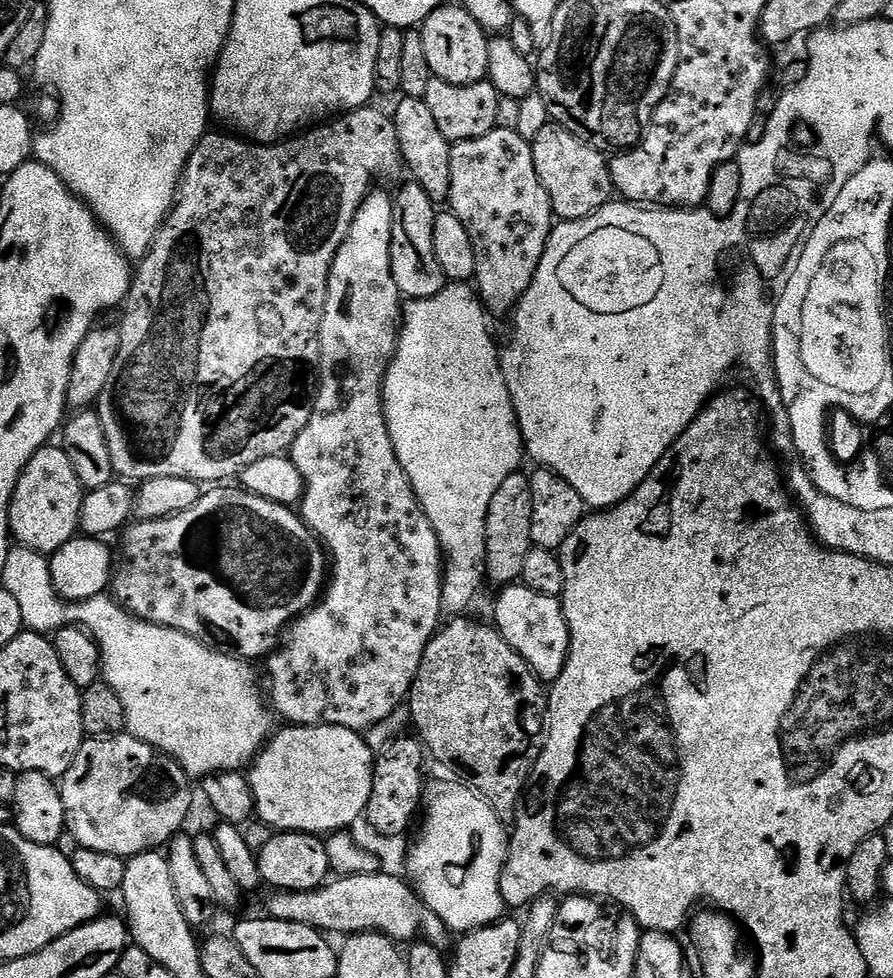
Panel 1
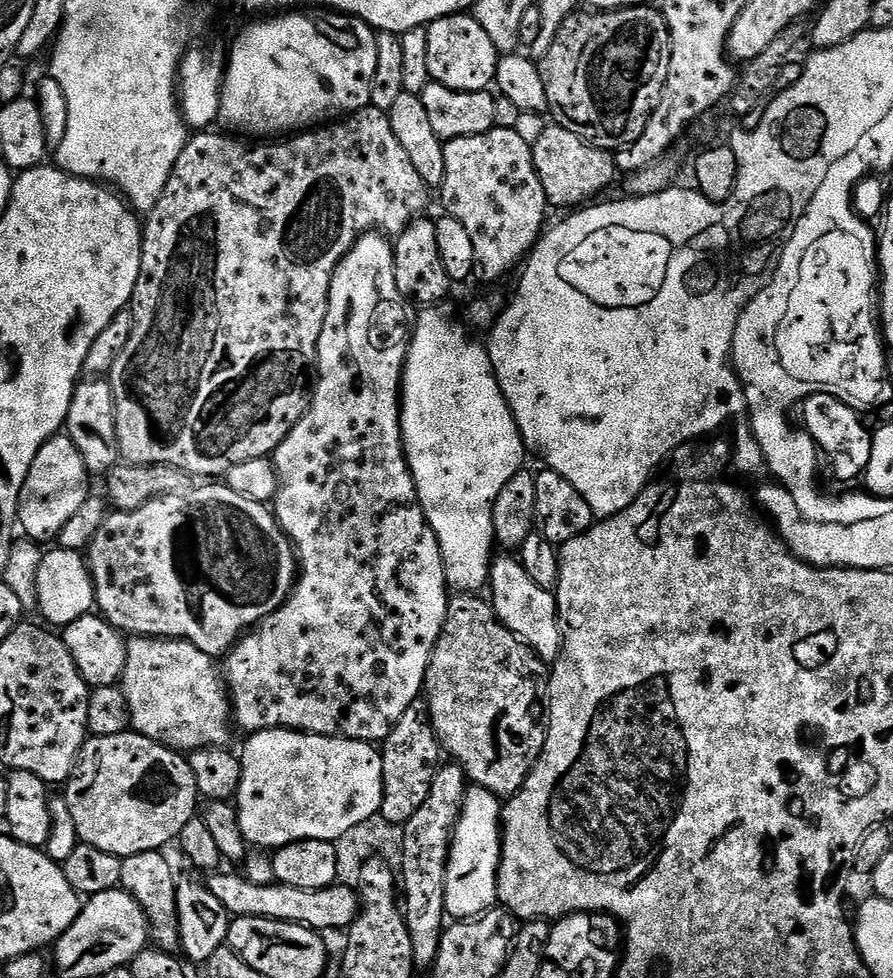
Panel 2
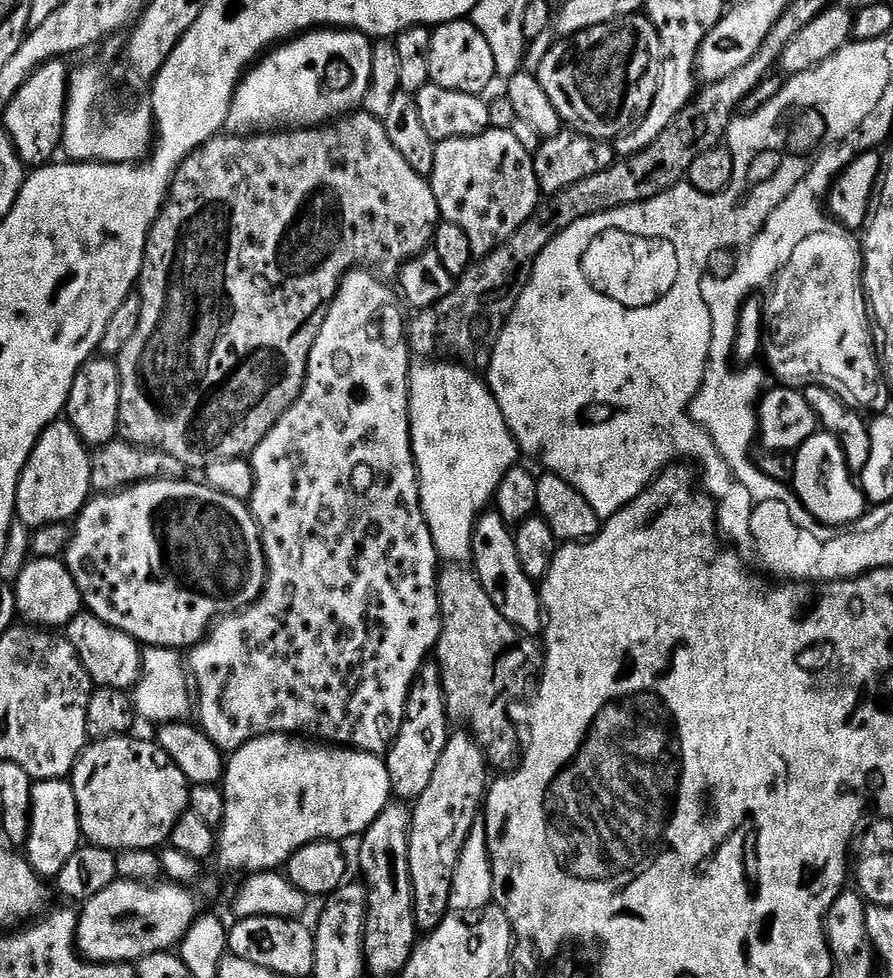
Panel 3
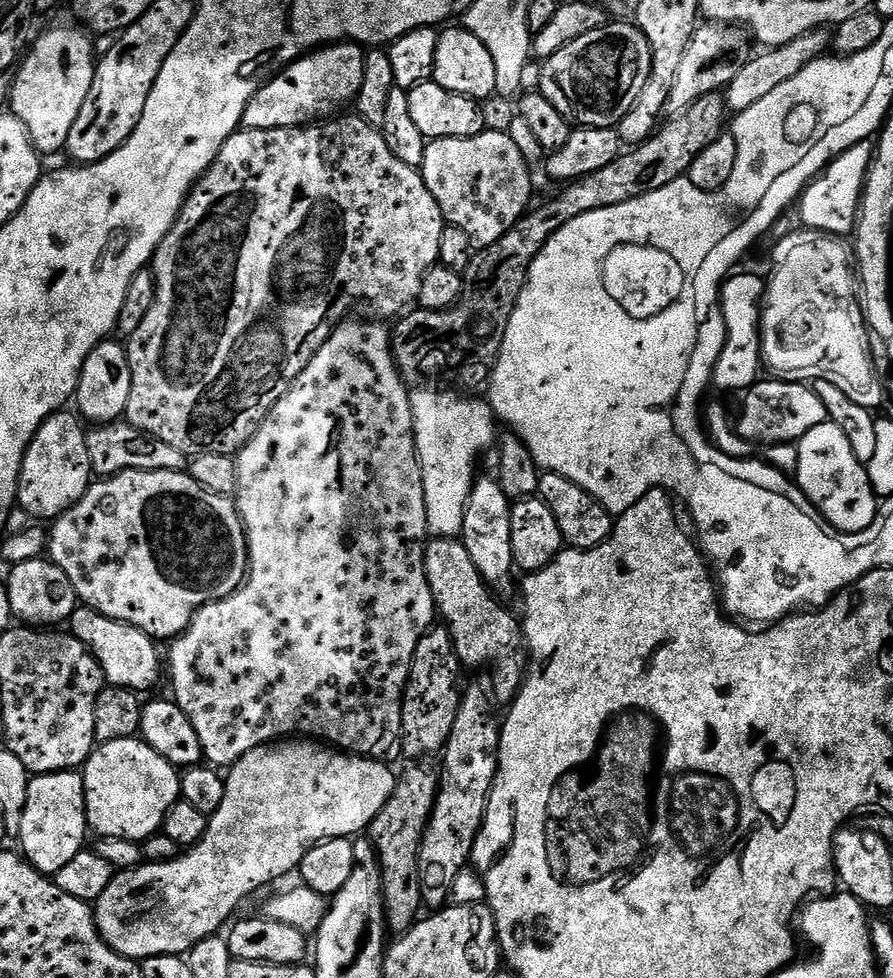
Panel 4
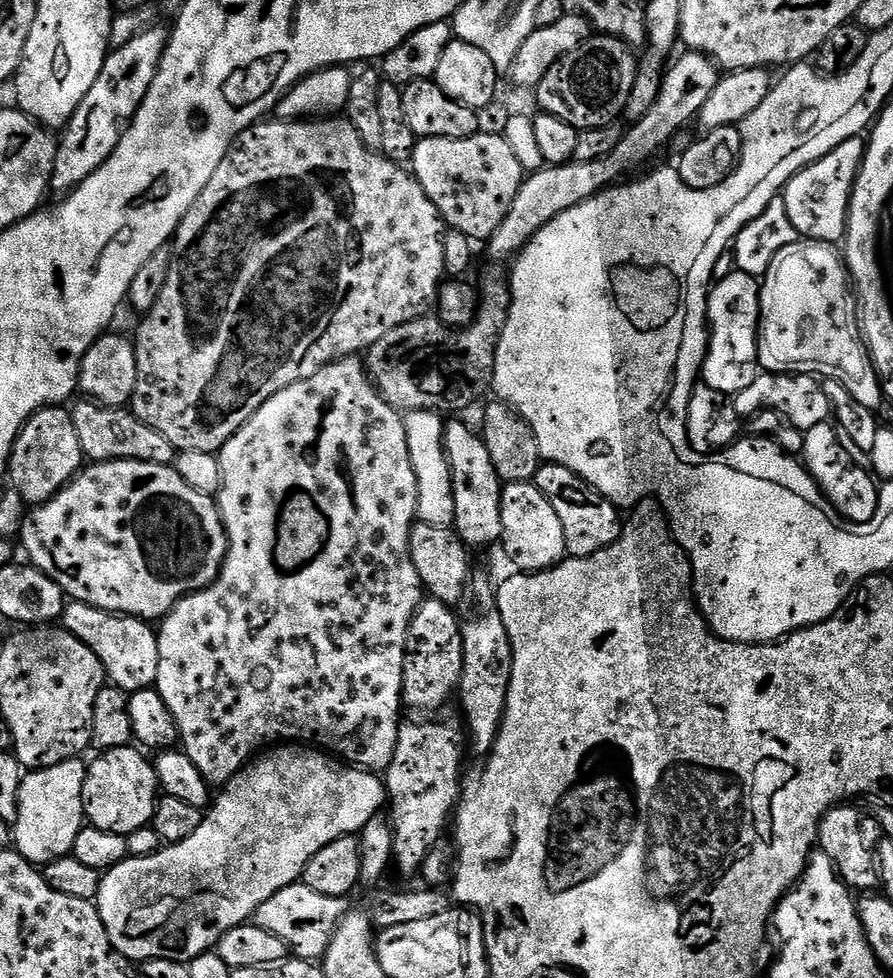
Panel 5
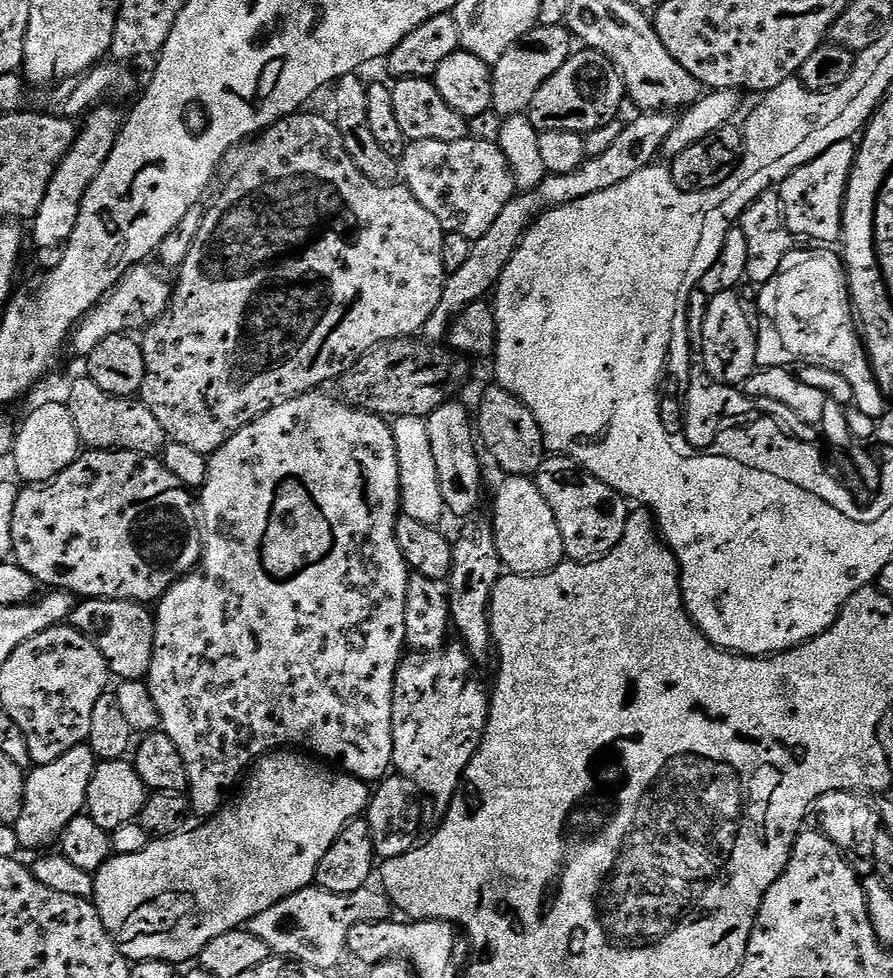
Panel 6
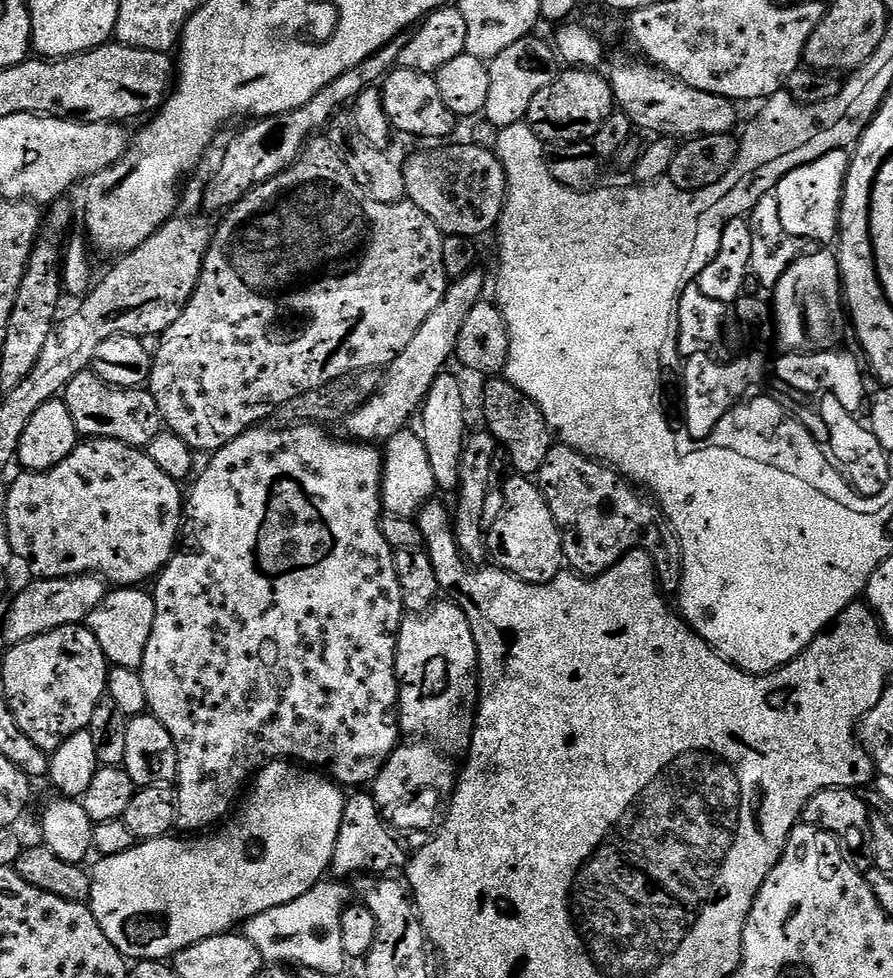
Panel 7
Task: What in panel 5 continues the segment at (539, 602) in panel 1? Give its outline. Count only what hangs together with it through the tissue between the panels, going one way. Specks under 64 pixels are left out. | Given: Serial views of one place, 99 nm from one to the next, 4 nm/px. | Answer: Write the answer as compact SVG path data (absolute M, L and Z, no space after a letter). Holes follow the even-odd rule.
M448 420L444 426L444 447L447 453L448 469L452 471L452 497L454 498L454 527L456 533L469 546L475 544L492 544L500 540L502 534L502 481L494 470L490 450L486 450L483 435L472 432L468 424L460 420Z

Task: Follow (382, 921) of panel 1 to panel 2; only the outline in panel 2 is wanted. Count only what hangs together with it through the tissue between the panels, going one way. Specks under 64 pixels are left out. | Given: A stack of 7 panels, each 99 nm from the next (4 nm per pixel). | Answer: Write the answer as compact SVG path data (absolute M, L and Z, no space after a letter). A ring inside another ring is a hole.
M217 870L207 877L206 883L210 894L222 902L229 917L249 916L250 918L270 918L278 922L291 924L305 924L321 934L329 934L335 928L346 930L356 921L356 914L360 911L360 901L355 887L344 882L337 882L331 888L318 890L298 890L298 886L270 883L268 885L254 885L243 874L235 876L232 872Z

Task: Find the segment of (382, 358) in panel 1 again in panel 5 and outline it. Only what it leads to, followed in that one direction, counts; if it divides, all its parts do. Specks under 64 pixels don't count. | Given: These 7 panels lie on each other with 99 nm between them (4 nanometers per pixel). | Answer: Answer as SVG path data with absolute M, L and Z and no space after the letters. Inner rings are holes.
M359 355L344 356L340 360L335 360L326 366L322 366L322 370L318 370L318 374L314 374L305 380L294 382L290 386L286 386L286 390L278 390L278 394L274 394L274 398L262 402L260 409L220 447L218 455L220 457L220 465L222 466L222 486L220 487L218 503L220 505L220 517L228 535L228 553L224 559L224 565L220 571L220 576L211 586L203 588L201 592L191 592L189 596L181 598L173 606L172 611L163 620L159 621L158 624L158 654L160 657L158 658L158 678L154 687L156 693L162 698L162 702L166 702L170 714L174 714L174 722L180 731L182 751L188 755L190 762L194 762L194 766L198 766L198 770L202 770L202 776L212 786L227 784L228 780L234 778L234 774L238 774L240 769L249 760L253 759L257 753L267 749L269 746L275 745L277 742L303 742L305 745L327 750L333 757L339 758L349 765L359 766L365 770L387 770L394 758L394 750L396 749L402 723L402 717L400 717L400 708L402 709L402 697L404 695L402 690L402 670L404 669L404 656L406 654L410 622L414 618L421 600L425 599L426 596L424 586L418 578L418 570L414 566L410 551L412 525L417 523L418 520L416 514L416 507L418 506L418 478L410 458L410 446L406 438L404 416L400 409L389 404L385 400L384 395L380 393L380 389L376 387L365 361Z

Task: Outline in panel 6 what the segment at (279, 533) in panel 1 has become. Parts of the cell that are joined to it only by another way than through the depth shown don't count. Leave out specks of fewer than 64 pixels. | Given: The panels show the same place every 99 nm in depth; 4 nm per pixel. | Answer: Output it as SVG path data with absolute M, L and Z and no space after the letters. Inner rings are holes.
M88 450L78 457L62 474L55 476L49 484L37 484L20 488L18 502L14 502L14 546L12 556L26 574L35 578L37 585L47 586L52 590L71 592L73 597L90 600L137 600L139 604L148 606L159 602L182 577L196 569L204 554L202 524L198 519L198 504L193 493L182 488L178 478L166 470L159 459L151 456L140 456L137 452L102 452Z

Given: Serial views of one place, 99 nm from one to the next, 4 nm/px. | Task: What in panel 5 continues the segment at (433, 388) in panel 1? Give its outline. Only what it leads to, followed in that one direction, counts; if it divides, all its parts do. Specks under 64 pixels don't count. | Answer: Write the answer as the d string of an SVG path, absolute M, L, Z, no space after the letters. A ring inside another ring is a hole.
M437 411L409 412L404 416L406 438L410 446L410 458L418 478L417 517L423 523L449 526L454 521L454 498L452 497L452 471L448 469L444 447L445 421Z

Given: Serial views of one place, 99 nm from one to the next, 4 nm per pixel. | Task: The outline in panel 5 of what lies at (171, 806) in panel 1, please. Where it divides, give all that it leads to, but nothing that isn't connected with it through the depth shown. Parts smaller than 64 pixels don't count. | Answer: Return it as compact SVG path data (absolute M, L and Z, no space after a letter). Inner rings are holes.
M139 747L115 748L99 753L93 764L87 765L88 773L82 790L84 814L87 823L110 834L129 836L134 830L142 830L152 823L156 802L161 795L160 779L156 777L156 765L143 756Z

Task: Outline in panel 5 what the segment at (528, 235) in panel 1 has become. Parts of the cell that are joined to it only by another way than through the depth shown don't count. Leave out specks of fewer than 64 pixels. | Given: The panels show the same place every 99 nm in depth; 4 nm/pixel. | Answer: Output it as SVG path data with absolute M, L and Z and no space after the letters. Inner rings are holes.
M477 134L470 138L417 139L412 152L410 171L426 190L430 202L438 206L445 225L453 232L461 232L474 242L487 241L502 226L502 218L510 214L514 198L526 175L510 142L504 136Z

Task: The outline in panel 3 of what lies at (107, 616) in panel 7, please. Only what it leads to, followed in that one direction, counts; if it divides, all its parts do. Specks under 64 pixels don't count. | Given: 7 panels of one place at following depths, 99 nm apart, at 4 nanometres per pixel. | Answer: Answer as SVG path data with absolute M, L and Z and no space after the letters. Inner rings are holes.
M82 610L66 625L66 635L96 688L113 688L123 692L135 689L140 680L144 653L142 645L130 638L130 634L102 622L102 618L92 612Z

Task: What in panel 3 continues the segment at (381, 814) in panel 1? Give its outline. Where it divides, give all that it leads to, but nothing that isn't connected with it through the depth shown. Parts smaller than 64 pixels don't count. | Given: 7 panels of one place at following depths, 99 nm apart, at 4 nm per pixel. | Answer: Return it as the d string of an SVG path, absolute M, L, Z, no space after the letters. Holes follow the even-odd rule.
M426 662L418 670L408 695L404 719L395 742L386 753L386 763L393 797L400 802L414 802L425 792L434 769L438 767L438 758L442 758L442 750L446 750L450 735L448 702L444 698L439 664Z

